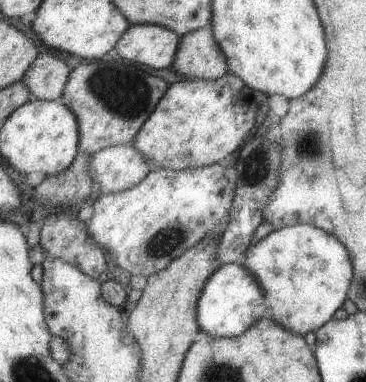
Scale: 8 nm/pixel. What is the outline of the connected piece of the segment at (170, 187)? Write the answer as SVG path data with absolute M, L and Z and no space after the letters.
M222 163L200 167L200 169L185 169L180 171L162 168L153 169L146 179L143 179L138 185L132 187L132 189L120 191L120 193L100 194L93 205L94 215L86 222L87 228L88 231L90 231L90 235L94 235L94 241L96 241L98 245L102 245L102 247L106 249L106 253L112 255L115 270L124 269L131 275L143 275L148 279L151 275L156 275L156 273L160 273L160 271L166 269L166 267L170 267L172 261L176 261L178 257L182 257L182 255L192 249L196 243L200 243L204 237L208 237L208 235L222 237L224 235L224 231L226 231L228 225L230 225L230 209L232 209L232 205L234 205L234 191L234 185L226 179L226 167L224 167Z

